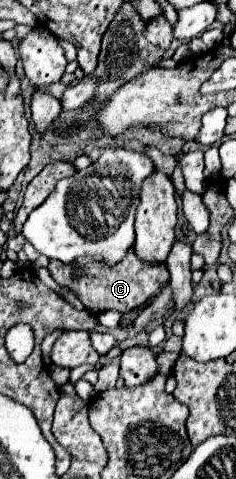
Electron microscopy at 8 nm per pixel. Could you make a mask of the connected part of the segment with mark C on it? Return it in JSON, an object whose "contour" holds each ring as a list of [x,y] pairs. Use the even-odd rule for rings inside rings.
{"contour":[[[133,250],[125,256],[123,262],[119,262],[113,268],[105,268],[103,264],[97,264],[87,258],[81,258],[75,264],[63,264],[59,260],[51,260],[47,268],[59,286],[65,286],[71,292],[75,292],[81,304],[95,314],[105,310],[117,310],[117,312],[135,310],[137,306],[147,304],[169,282],[169,270],[165,264],[145,264],[135,256]]]}

